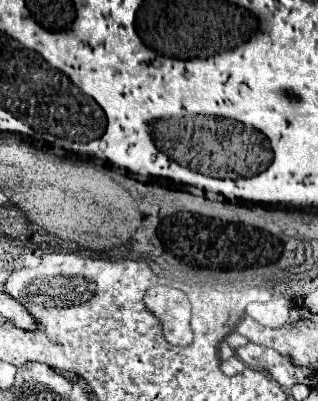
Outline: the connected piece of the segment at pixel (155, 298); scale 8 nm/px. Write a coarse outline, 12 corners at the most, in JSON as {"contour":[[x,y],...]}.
{"contour":[[152,286],[146,308],[174,346],[192,342],[190,302],[172,286]]}

